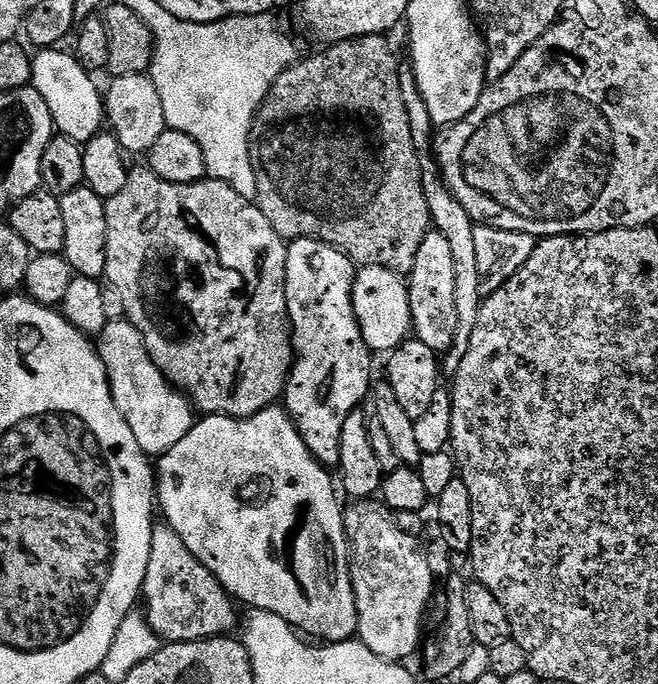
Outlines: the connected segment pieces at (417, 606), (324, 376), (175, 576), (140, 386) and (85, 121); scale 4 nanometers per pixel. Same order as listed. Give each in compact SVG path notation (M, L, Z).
M376 498L366 500L357 500L349 503L343 509L344 513L344 532L348 535L348 550L350 553L350 567L352 569L352 585L354 586L354 598L356 599L356 636L361 644L364 644L374 654L378 654L378 658L390 660L393 662L408 662L412 655L417 655L418 649L422 644L422 636L420 640L420 627L424 624L424 611L428 608L428 603L432 600L432 564L428 561L426 553L420 549L421 541L417 537L406 534L406 530L399 523L396 525L397 517L387 504Z
M307 236L301 240L291 241L288 244L288 257L286 258L286 302L288 303L288 323L292 326L294 359L292 370L288 373L288 384L284 387L282 407L287 412L288 417L295 422L298 434L302 438L302 442L306 442L310 454L319 464L323 464L329 470L335 469L340 463L340 439L342 438L342 426L346 426L346 418L350 418L350 414L361 407L360 403L363 400L367 401L369 399L370 389L374 384L374 379L372 380L372 360L374 360L374 354L368 349L366 342L362 338L362 330L358 326L358 318L354 314L354 304L352 302L352 290L356 281L357 271L357 265L353 264L346 254L342 254L342 250L338 250L321 240L315 240Z
M166 522L153 527L150 542L150 566L146 566L144 591L142 593L142 611L148 617L148 625L161 641L173 644L185 644L195 640L210 640L214 636L228 636L236 624L236 608L238 604L228 591L220 585L218 578L190 550L186 550L186 542L174 534L174 530Z
M109 320L98 338L98 351L106 368L110 390L118 410L122 410L122 418L134 430L134 438L138 438L138 446L149 458L159 458L192 429L194 423L194 405L183 391L177 390L164 377L162 370L154 366L150 354L146 354L146 346L142 334L128 321Z
M59 47L37 51L32 56L31 87L46 98L52 123L61 136L68 136L75 144L84 146L102 132L106 124L106 100L96 89L93 73L80 65L71 51L60 52Z

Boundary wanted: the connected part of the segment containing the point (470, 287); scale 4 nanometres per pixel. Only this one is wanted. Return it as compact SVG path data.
M421 155L420 169L422 170L422 190L426 194L426 206L430 210L432 228L450 241L450 250L454 257L454 302L458 306L458 328L454 334L452 347L448 349L442 360L443 371L454 374L462 358L466 358L466 350L470 346L470 334L474 334L474 326L478 322L482 303L478 286L478 257L474 247L476 225L472 223L470 214L466 214L462 202L458 202L458 198L454 198L454 194L444 184L440 168L431 155Z

